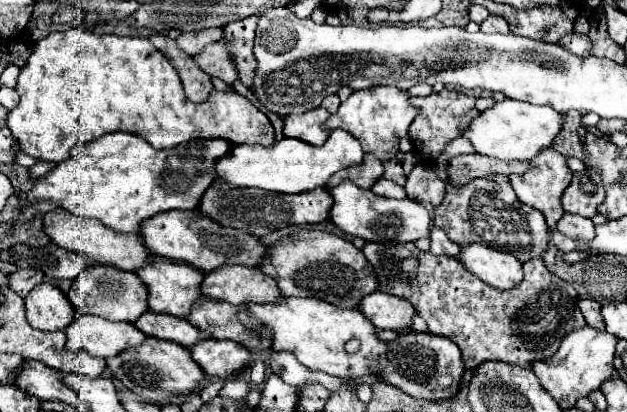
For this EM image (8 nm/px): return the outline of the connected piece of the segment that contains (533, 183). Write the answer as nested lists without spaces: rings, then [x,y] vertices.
[[[546,147],[546,149],[542,149],[542,153],[538,153],[530,161],[530,169],[524,175],[514,175],[514,177],[510,177],[510,181],[512,181],[512,187],[516,191],[516,197],[524,205],[530,205],[530,207],[542,211],[544,217],[546,217],[548,227],[554,229],[556,223],[558,223],[558,219],[564,215],[562,205],[560,205],[560,197],[562,197],[564,189],[572,181],[572,171],[566,165],[566,157],[560,155],[560,153],[556,153],[552,147]]]

